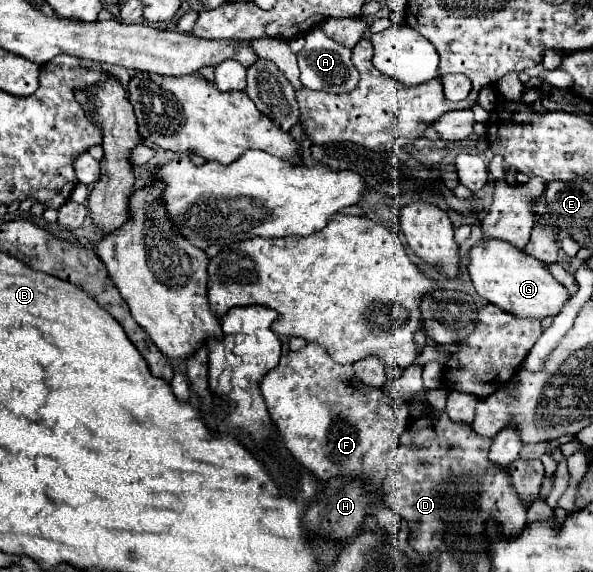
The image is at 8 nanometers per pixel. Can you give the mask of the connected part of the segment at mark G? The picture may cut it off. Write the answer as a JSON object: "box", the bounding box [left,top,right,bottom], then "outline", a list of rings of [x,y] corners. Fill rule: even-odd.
{"box":[467,240,571,320],"outline":[[[501,240],[479,242],[469,254],[467,268],[477,294],[517,318],[543,320],[547,316],[557,316],[561,308],[567,304],[567,300],[571,298],[565,286],[559,284],[551,276],[551,272],[545,266],[541,266],[541,262],[509,246],[509,242],[501,242]]]}

